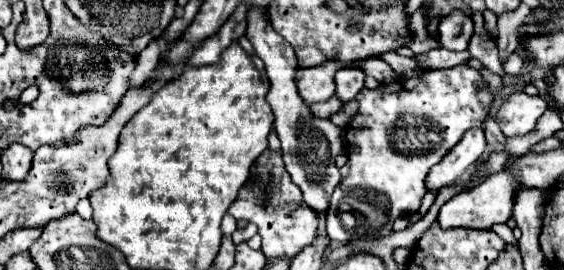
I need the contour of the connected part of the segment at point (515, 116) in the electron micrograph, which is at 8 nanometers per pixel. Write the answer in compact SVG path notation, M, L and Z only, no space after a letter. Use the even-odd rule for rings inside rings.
M525 92L511 94L497 110L497 124L507 138L519 138L535 128L539 116L547 110L547 104L539 96L527 96Z

